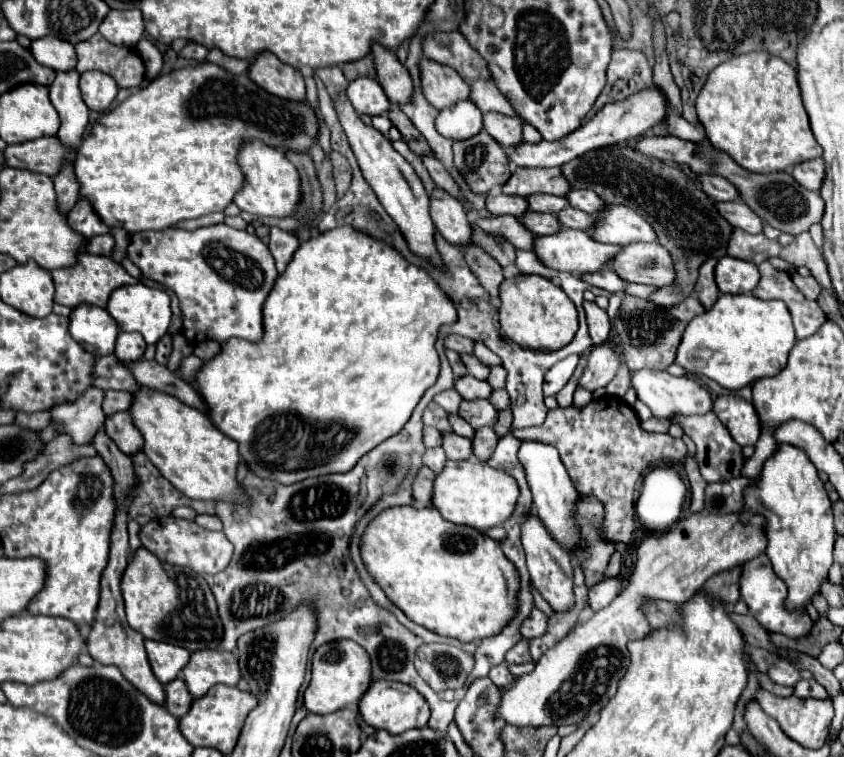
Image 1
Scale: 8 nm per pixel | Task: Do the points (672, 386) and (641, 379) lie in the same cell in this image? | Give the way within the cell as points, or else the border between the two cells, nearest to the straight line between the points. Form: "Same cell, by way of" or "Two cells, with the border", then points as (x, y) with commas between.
Same cell, by way of (657, 383)

